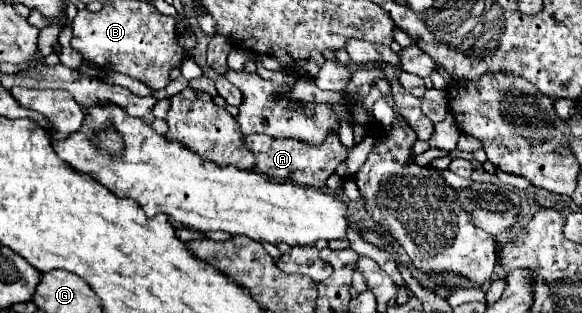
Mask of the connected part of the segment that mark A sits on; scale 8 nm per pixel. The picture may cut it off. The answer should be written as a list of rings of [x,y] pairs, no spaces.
[[[332,133],[320,147],[304,147],[304,143],[296,143],[296,139],[268,139],[266,135],[248,135],[246,143],[248,149],[256,155],[256,169],[262,175],[272,181],[290,181],[302,187],[324,187],[326,179],[348,155],[348,149],[342,147],[336,133]]]

